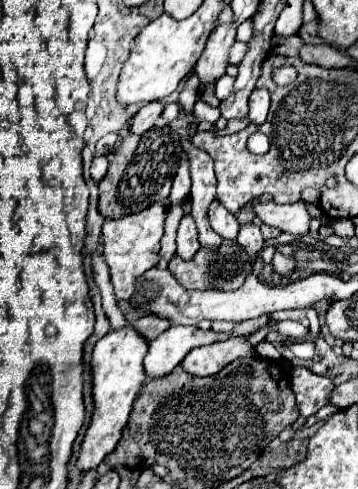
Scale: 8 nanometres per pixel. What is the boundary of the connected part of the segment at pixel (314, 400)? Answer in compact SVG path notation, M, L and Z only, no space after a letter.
M295 367L291 377L293 377L293 393L297 397L297 405L303 417L315 415L321 407L329 403L329 397L335 389L333 379L317 375L307 367Z

